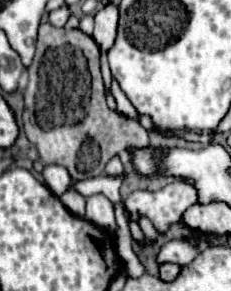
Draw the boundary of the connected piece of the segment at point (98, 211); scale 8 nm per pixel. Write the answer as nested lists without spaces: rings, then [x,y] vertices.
[[[93,195],[87,199],[87,213],[85,219],[91,221],[93,225],[105,229],[109,235],[115,231],[115,213],[113,213],[113,203],[105,195]]]

